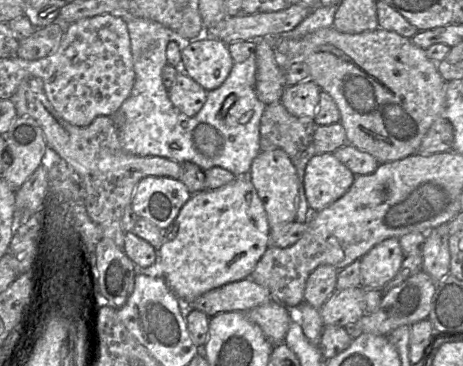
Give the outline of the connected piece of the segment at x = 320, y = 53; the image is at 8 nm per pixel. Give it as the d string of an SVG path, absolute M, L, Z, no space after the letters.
M333 26L330 28L319 29L304 36L301 39L288 39L277 37L272 39L273 49L276 57L287 64L287 68L294 63L303 62L309 68L309 79L316 83L320 89L328 93L335 101L340 111L340 123L345 129L347 144L351 144L361 151L372 155L380 164L394 162L414 155L418 152L421 142L427 131L435 120L443 118L446 108L447 84L437 69L437 63L433 62L426 55L426 51L414 45L409 38L402 37L395 32L390 32L382 28L365 31L357 34L342 33Z

